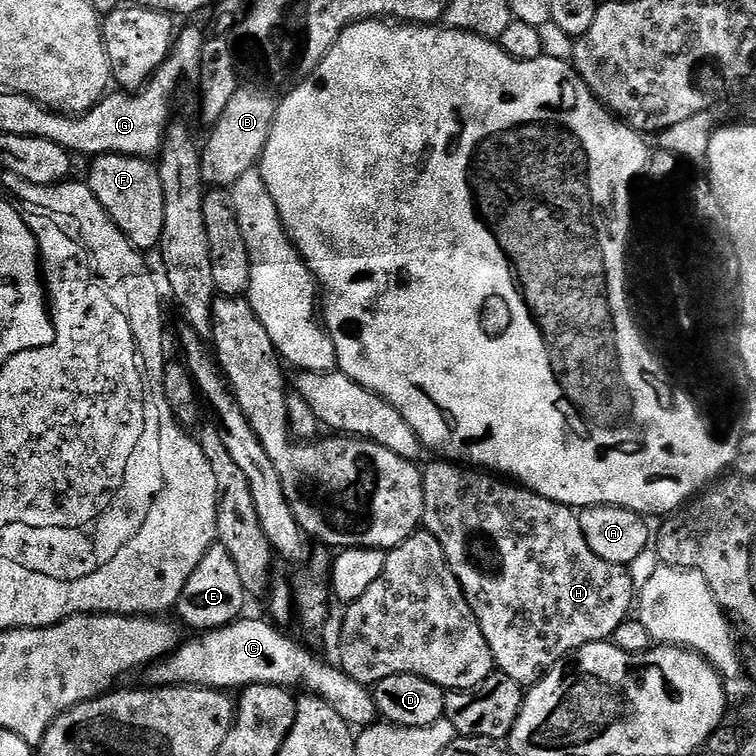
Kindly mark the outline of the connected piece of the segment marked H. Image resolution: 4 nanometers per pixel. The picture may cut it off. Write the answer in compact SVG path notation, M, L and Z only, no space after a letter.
M456 462L436 463L440 464L432 464L429 468L425 467L423 469L423 527L430 534L434 534L434 538L438 538L450 570L454 574L454 578L458 578L464 596L468 600L468 605L474 610L474 618L478 618L478 626L482 626L482 634L486 634L486 642L490 646L492 662L498 671L510 678L514 678L514 682L518 682L521 686L534 685L559 660L573 655L587 644L598 644L607 641L614 634L614 630L618 630L618 626L622 626L622 622L629 619L631 612L628 611L631 608L633 611L634 608L634 585L631 574L628 573L625 565L606 562L606 558L598 558L598 554L594 554L594 550L590 550L590 546L582 534L580 517L567 504L559 504L550 498L540 496L537 492L532 492L529 488L517 486L512 482L505 482L503 479L497 478L484 470L473 470L471 467L461 466Z

